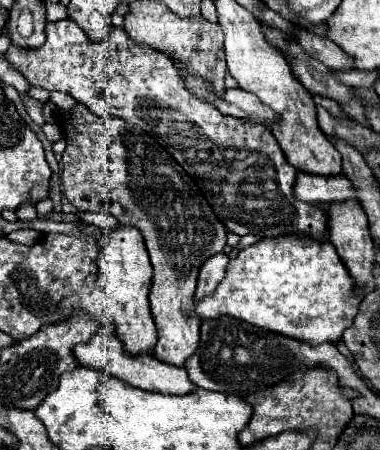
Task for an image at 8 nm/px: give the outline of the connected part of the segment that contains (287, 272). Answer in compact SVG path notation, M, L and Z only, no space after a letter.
M288 235L276 239L260 239L256 245L242 249L234 259L230 259L226 277L220 281L216 291L194 303L194 313L200 319L230 315L260 329L306 341L310 345L320 345L336 343L342 339L342 331L352 325L360 301L362 297L354 295L354 279L340 261L332 243L308 239L302 235Z

